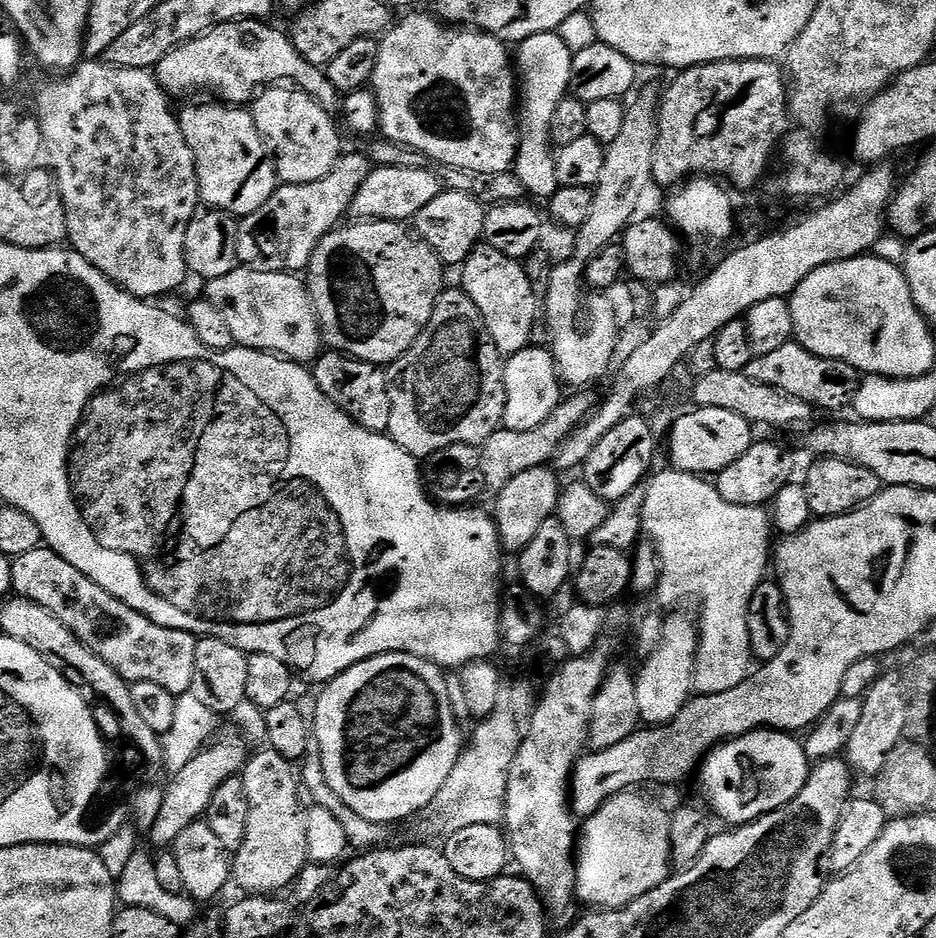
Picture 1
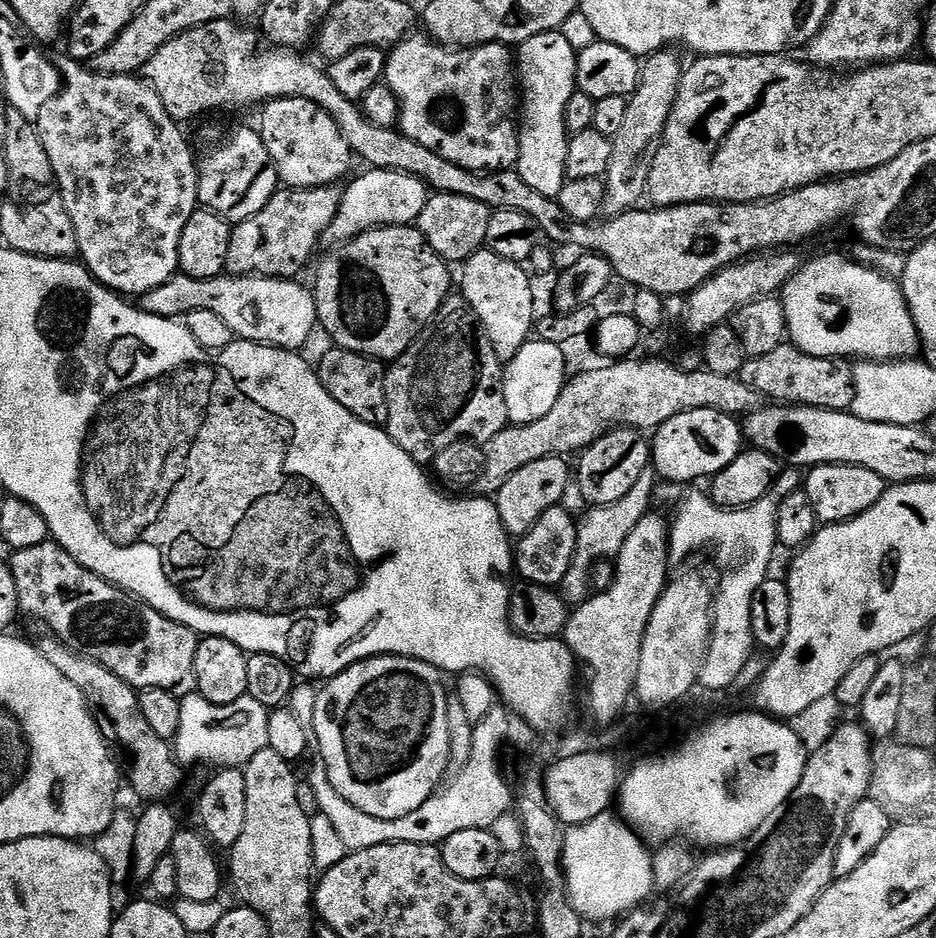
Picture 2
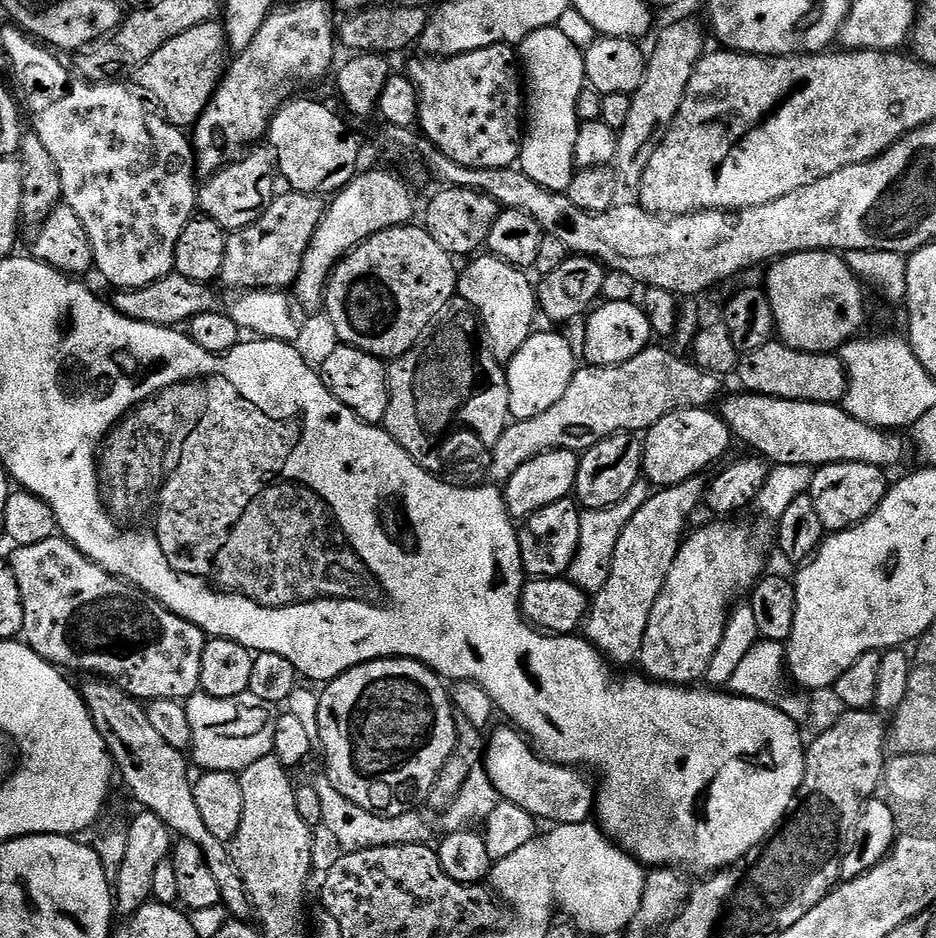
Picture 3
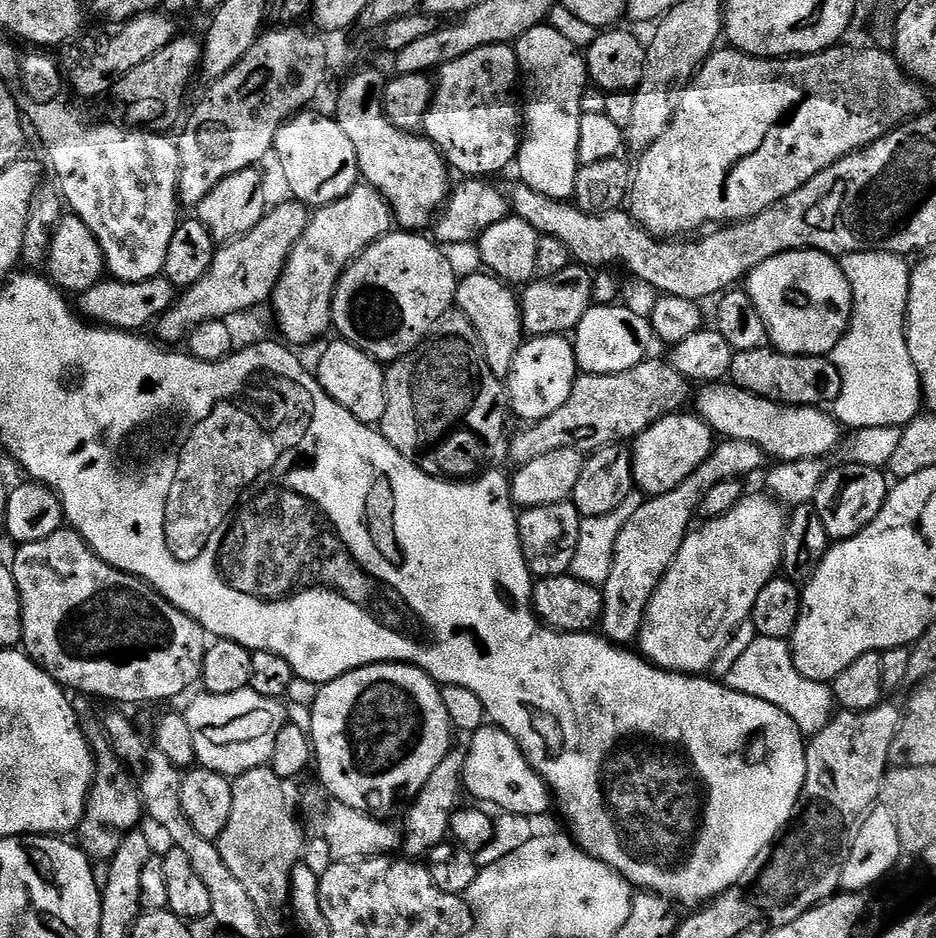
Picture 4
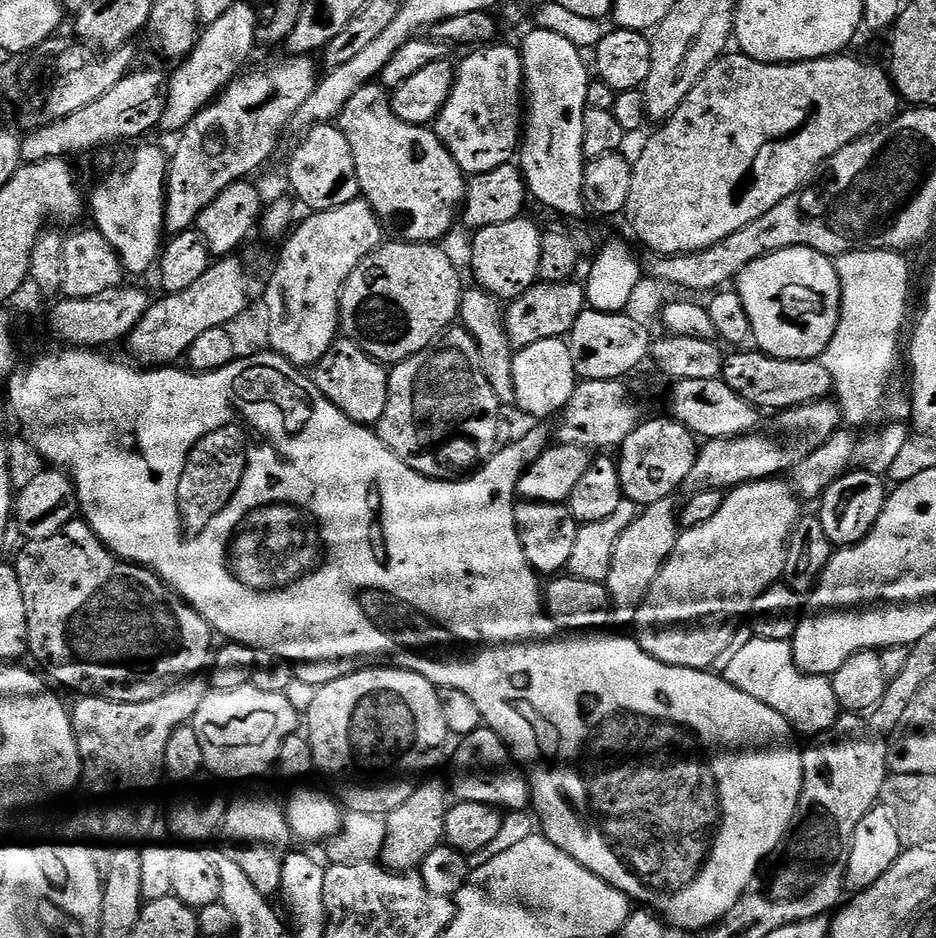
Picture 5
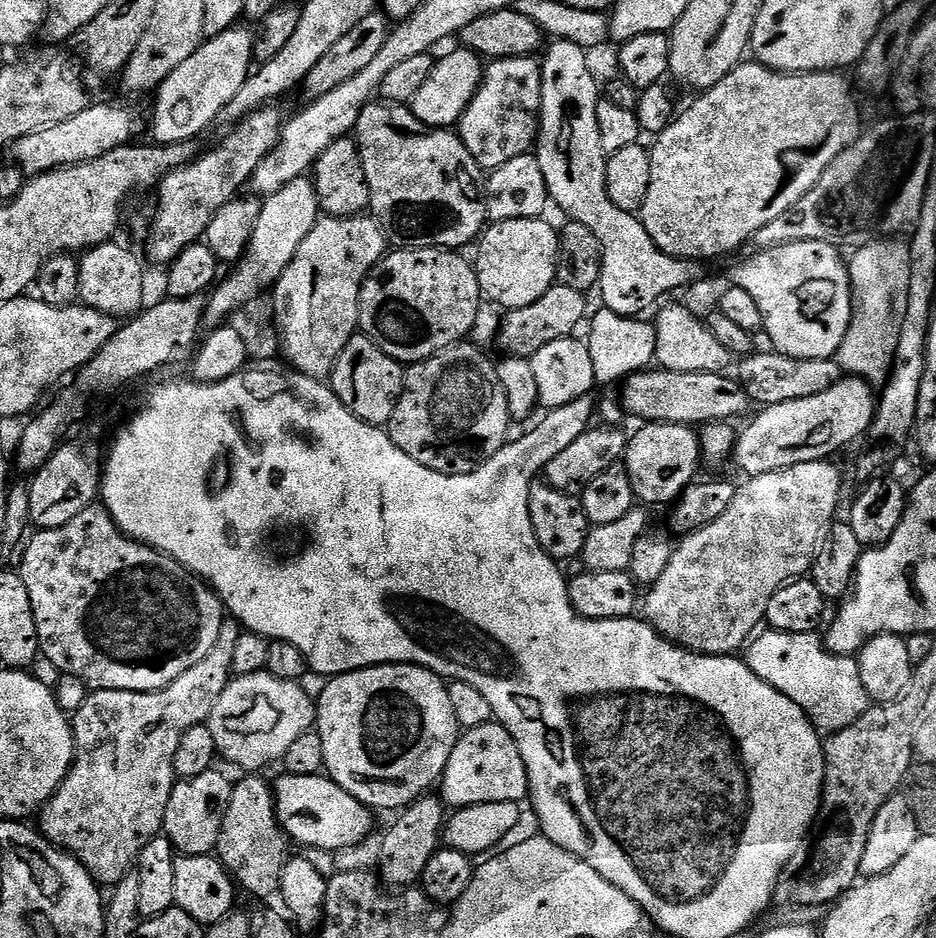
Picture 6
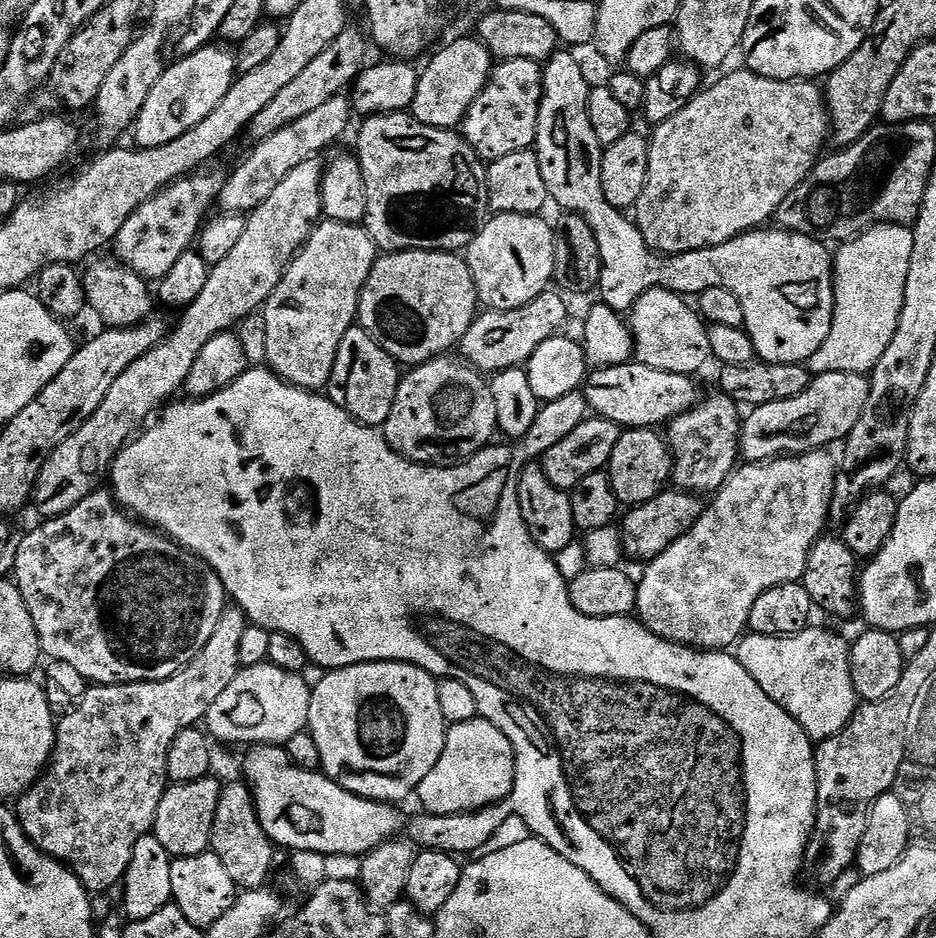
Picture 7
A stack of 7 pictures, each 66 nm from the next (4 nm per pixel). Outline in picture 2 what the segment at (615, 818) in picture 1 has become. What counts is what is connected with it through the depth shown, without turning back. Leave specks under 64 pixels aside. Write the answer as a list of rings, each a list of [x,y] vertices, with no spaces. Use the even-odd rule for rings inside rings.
[[[611,811],[598,814],[598,818],[585,824],[573,824],[564,832],[562,867],[577,917],[615,921],[647,901],[644,899],[654,892],[653,853],[628,848],[637,840],[636,833]]]

